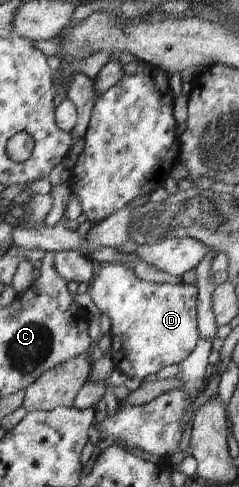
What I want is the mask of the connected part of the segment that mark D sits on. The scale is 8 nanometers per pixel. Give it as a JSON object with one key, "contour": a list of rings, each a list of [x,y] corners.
{"contour":[[[109,263],[102,264],[102,267],[96,270],[95,277],[91,280],[89,284],[88,293],[91,296],[94,304],[97,306],[97,308],[99,308],[100,314],[107,314],[107,316],[109,316],[109,320],[111,320],[111,329],[109,335],[112,342],[112,351],[110,352],[110,356],[113,359],[113,364],[115,364],[114,368],[125,374],[127,378],[133,378],[133,380],[143,381],[145,380],[145,378],[147,378],[147,376],[151,376],[151,374],[157,374],[157,372],[159,372],[161,368],[167,368],[170,366],[181,364],[181,362],[183,362],[183,360],[185,360],[185,358],[187,358],[187,356],[189,356],[189,354],[191,354],[191,352],[195,350],[195,346],[199,338],[199,332],[197,332],[196,315],[196,285],[184,283],[183,281],[177,284],[144,281],[137,278],[135,272],[132,269],[132,265],[126,265],[122,263]]]}

